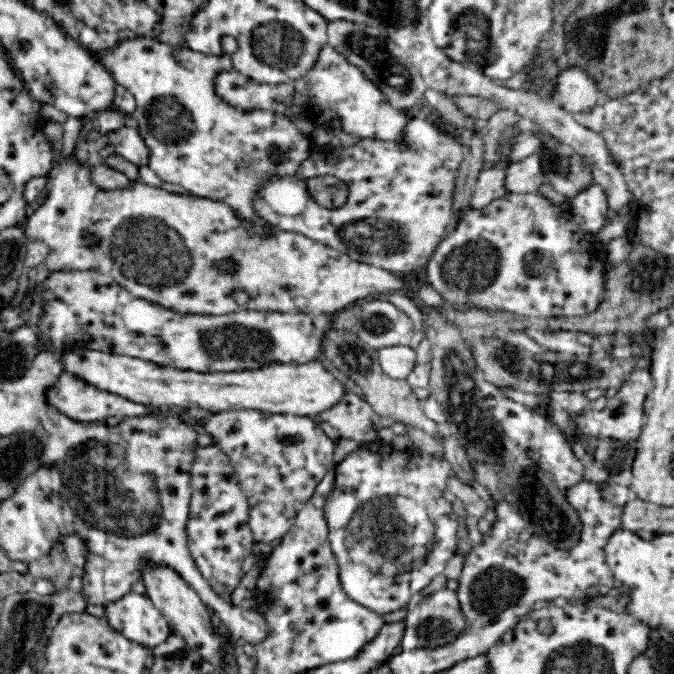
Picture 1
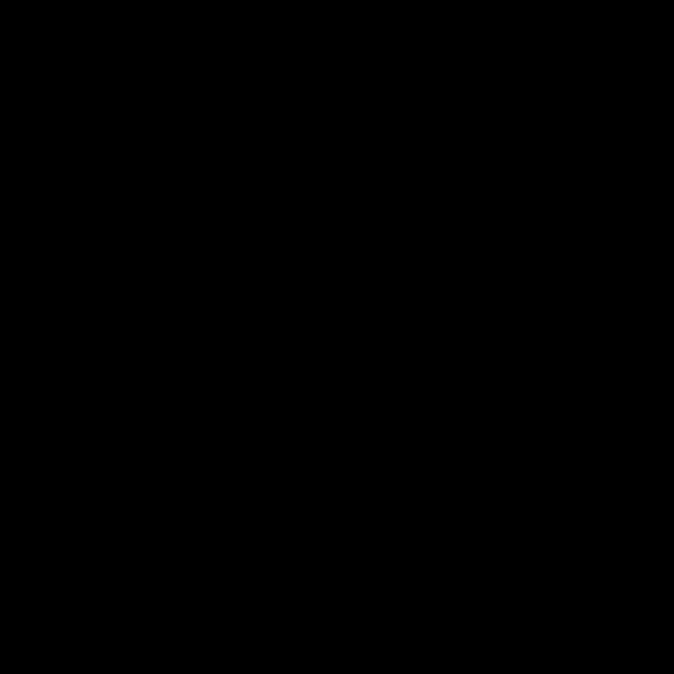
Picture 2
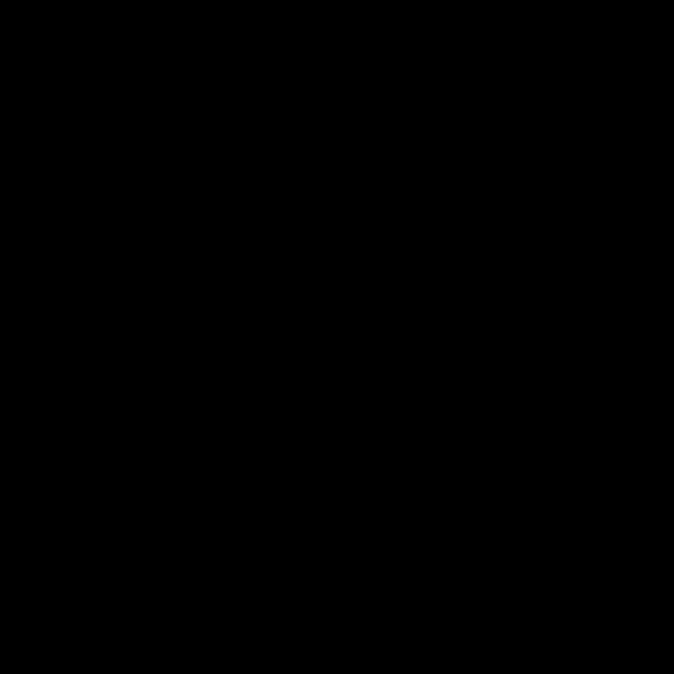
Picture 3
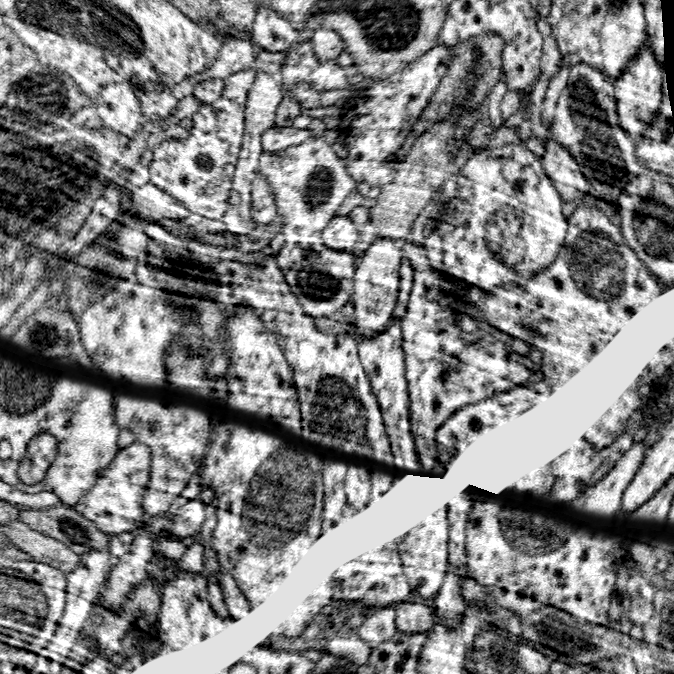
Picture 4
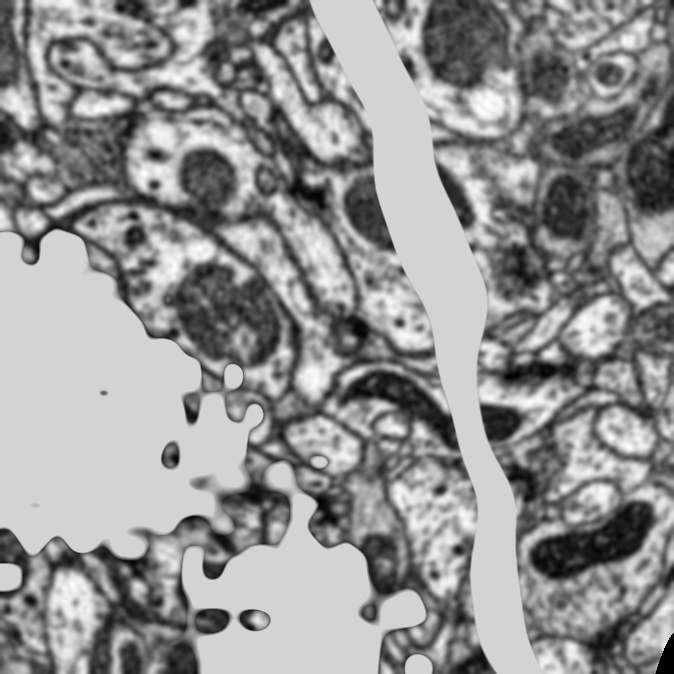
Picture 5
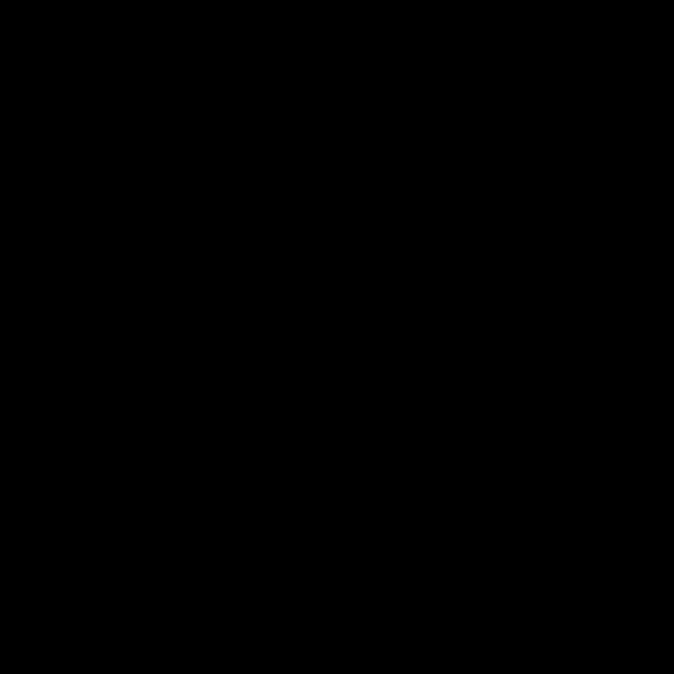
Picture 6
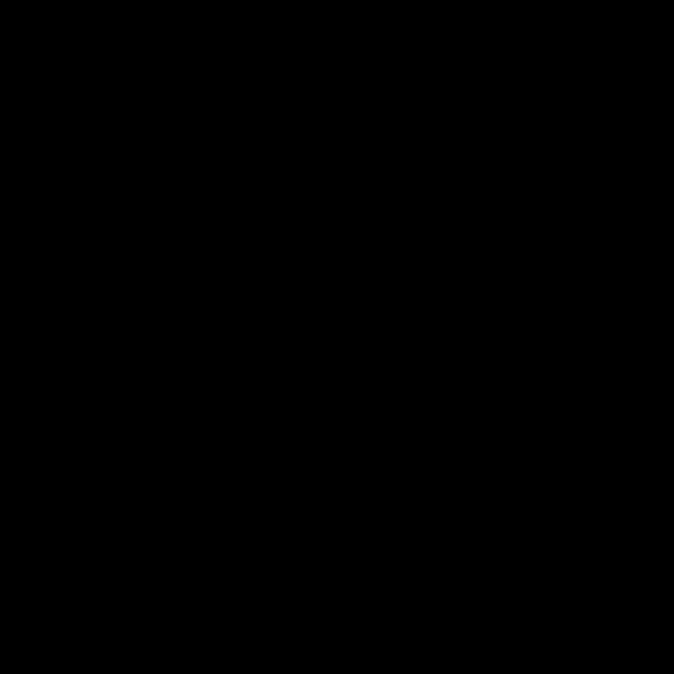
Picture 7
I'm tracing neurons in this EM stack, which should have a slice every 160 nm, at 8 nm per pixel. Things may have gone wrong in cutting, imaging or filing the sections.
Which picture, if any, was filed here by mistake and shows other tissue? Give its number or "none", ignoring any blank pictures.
none

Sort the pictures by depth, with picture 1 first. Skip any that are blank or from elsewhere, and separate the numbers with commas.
1, 4, 5

